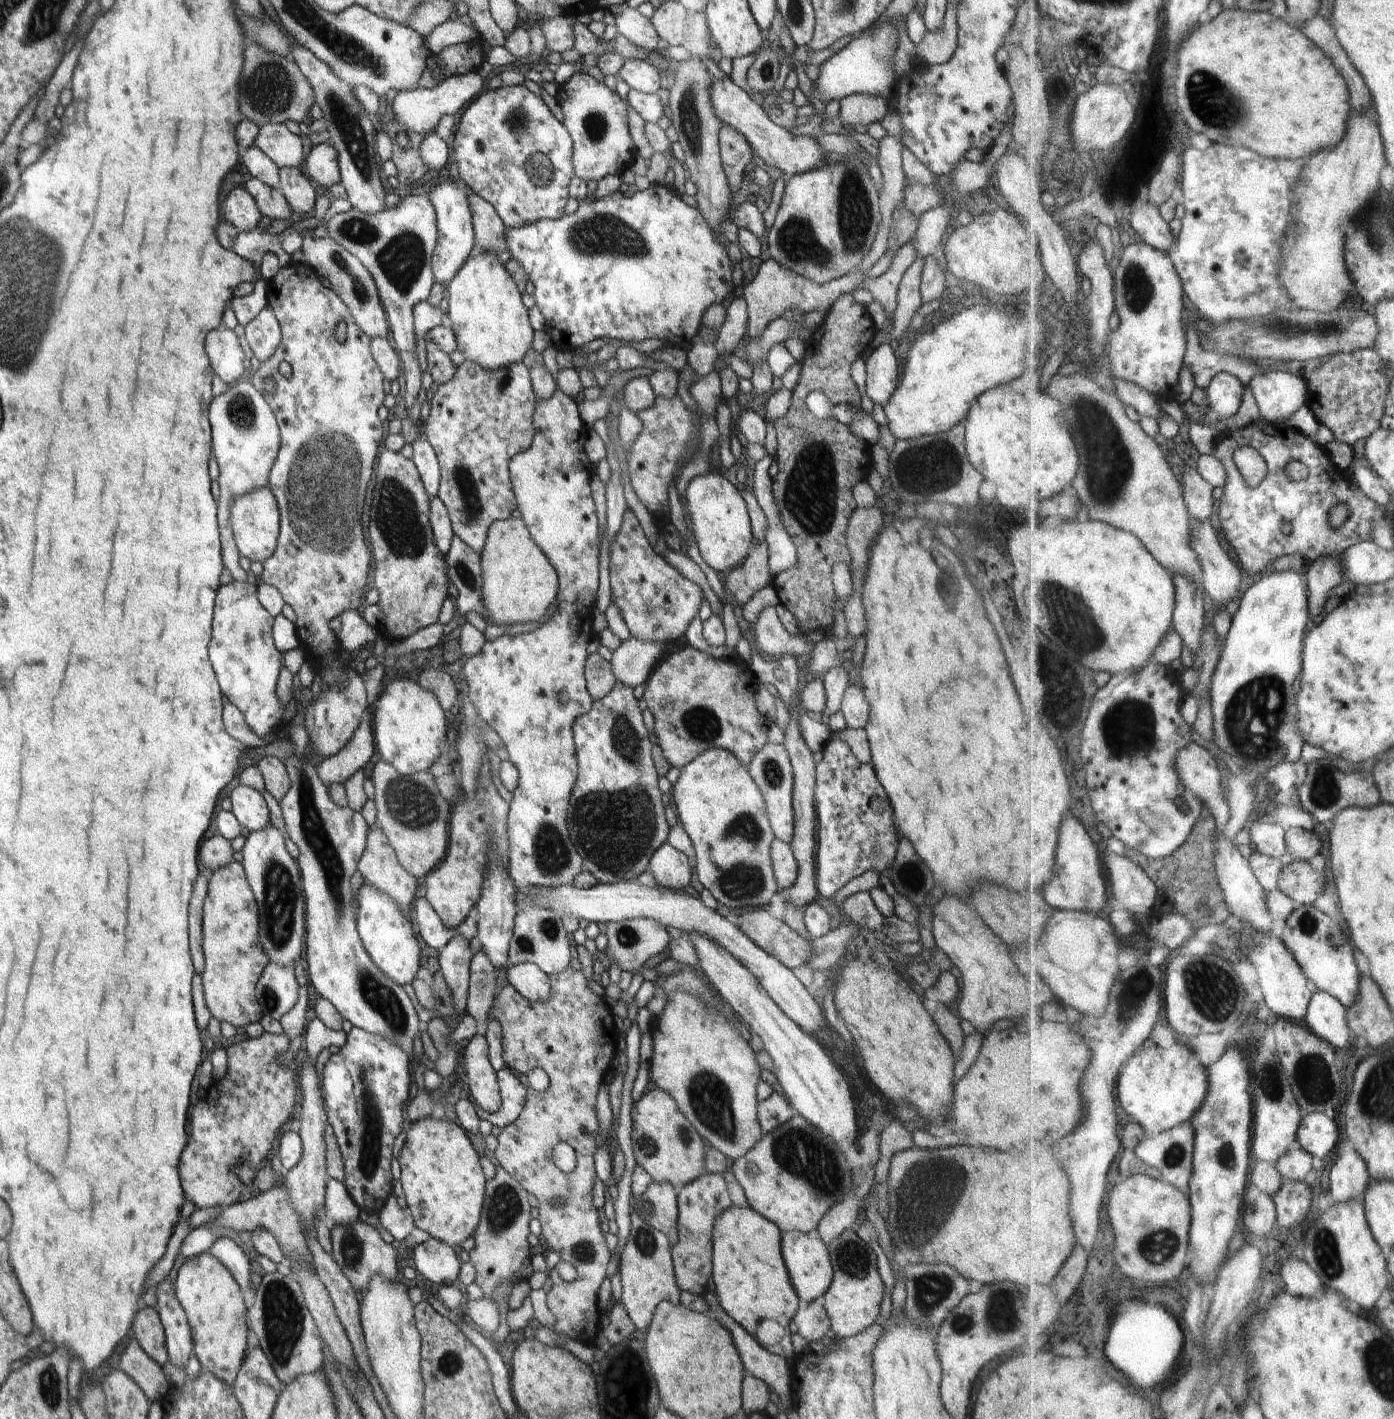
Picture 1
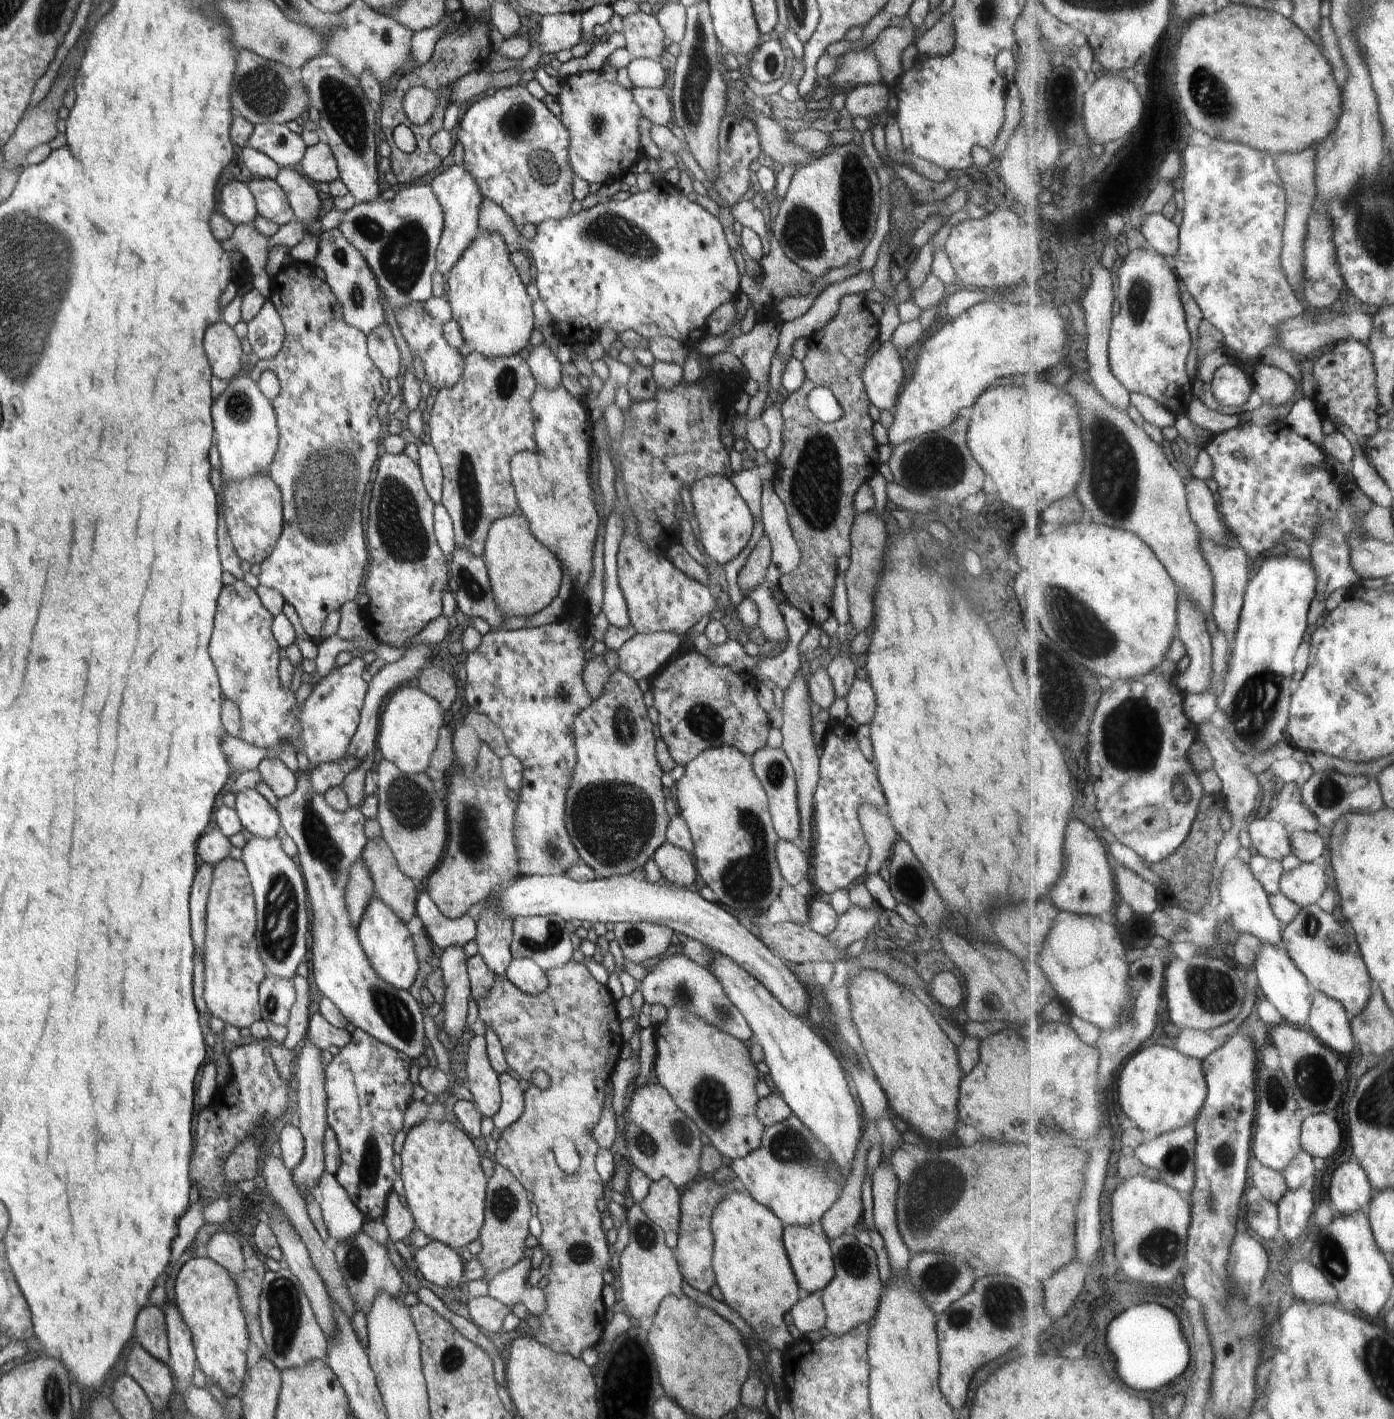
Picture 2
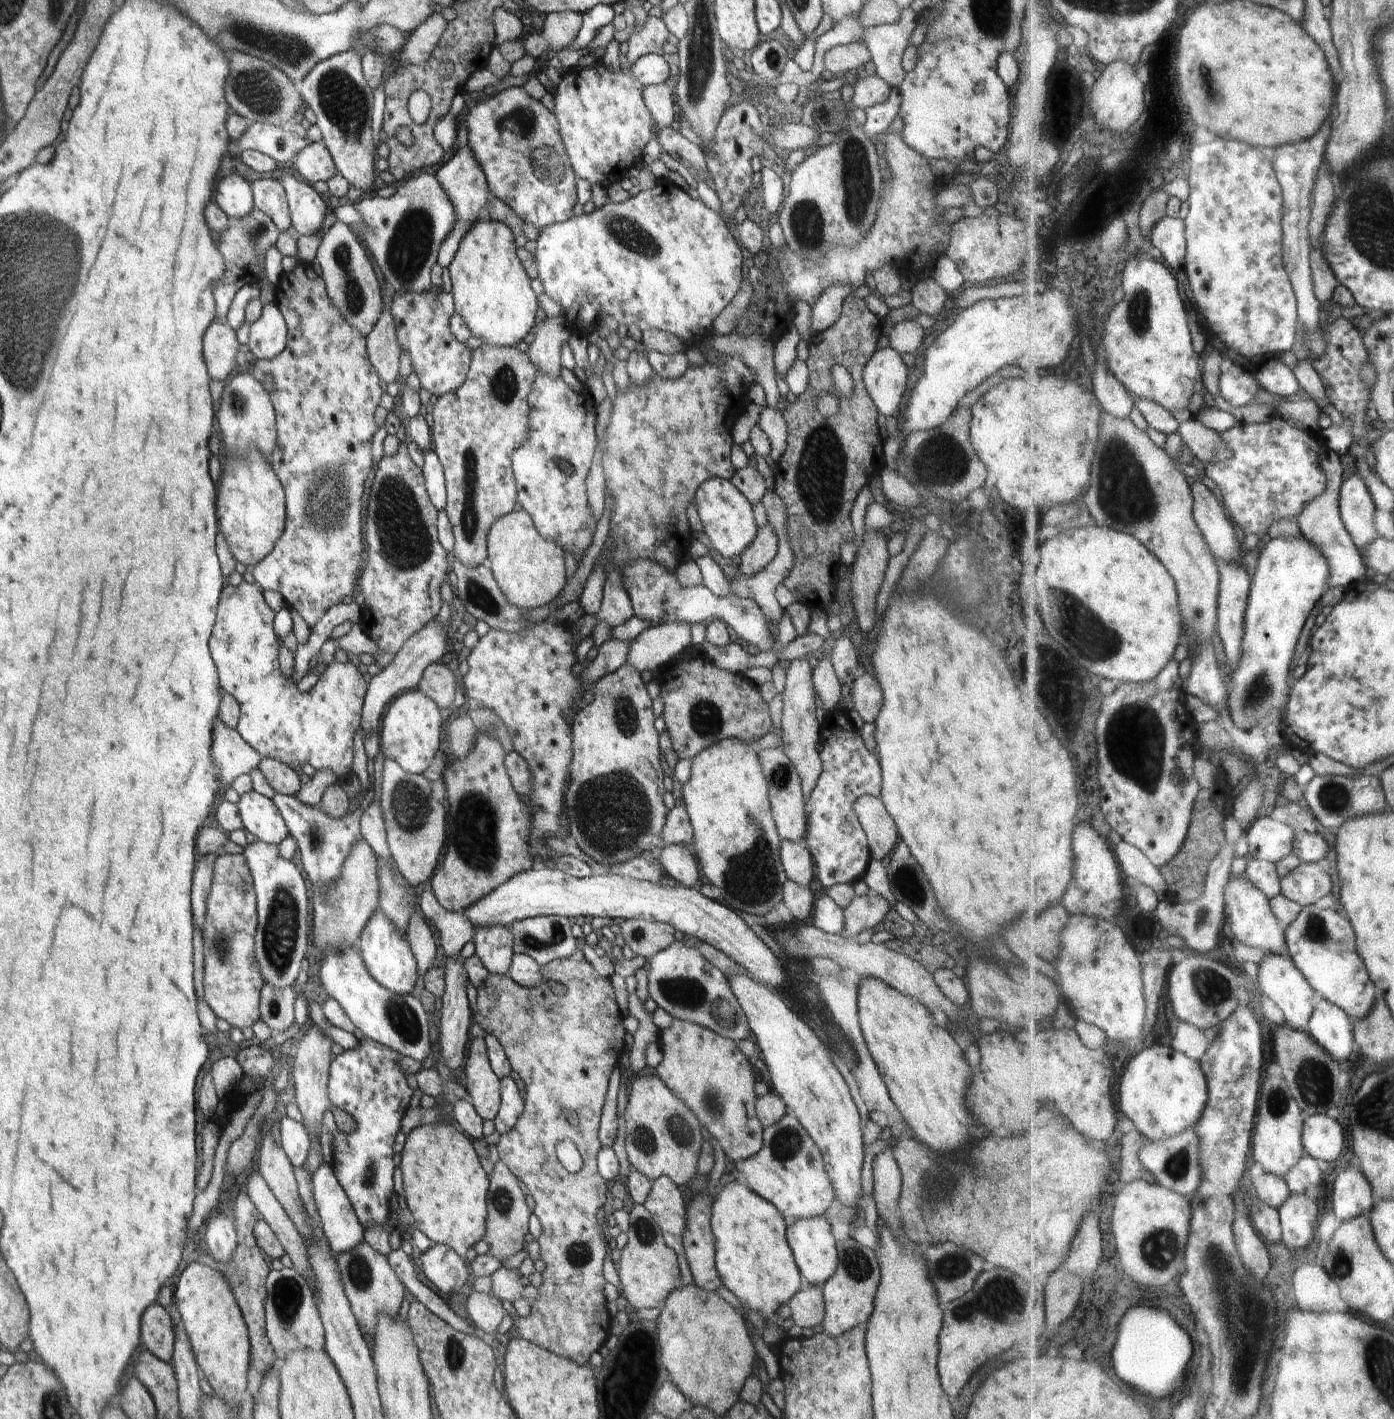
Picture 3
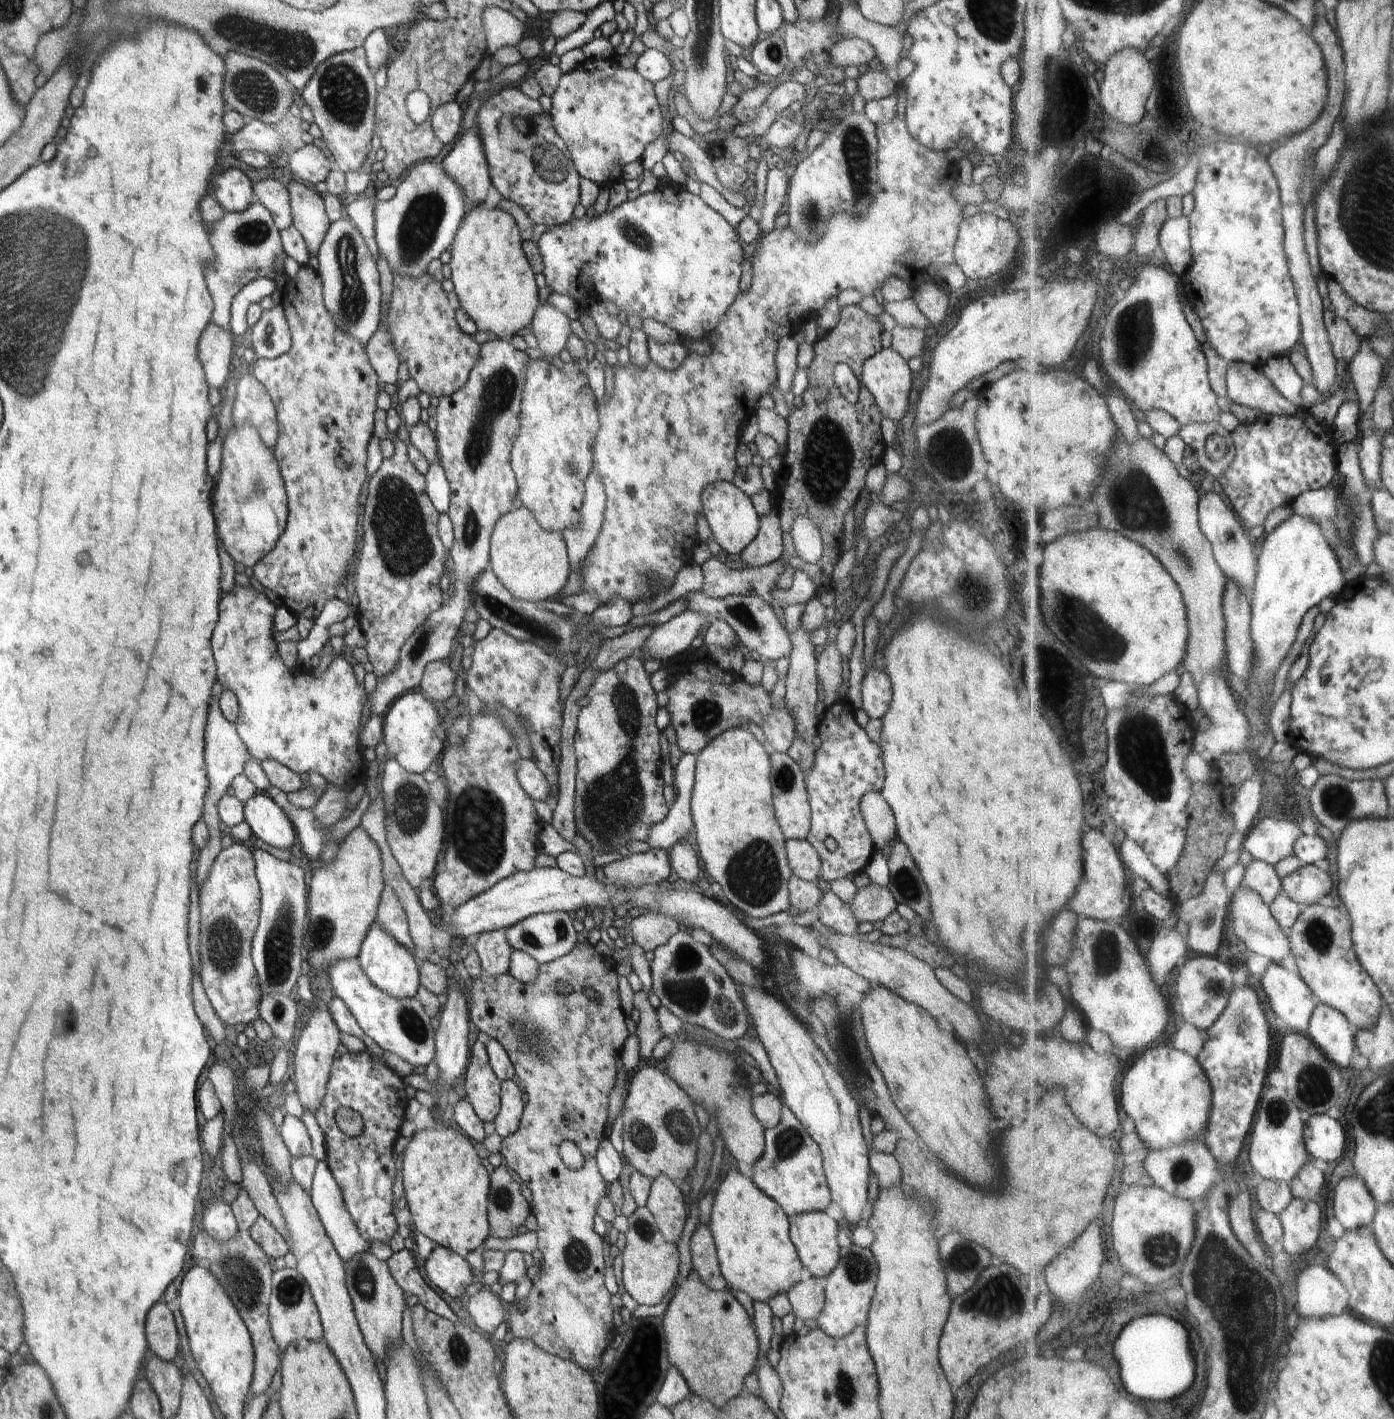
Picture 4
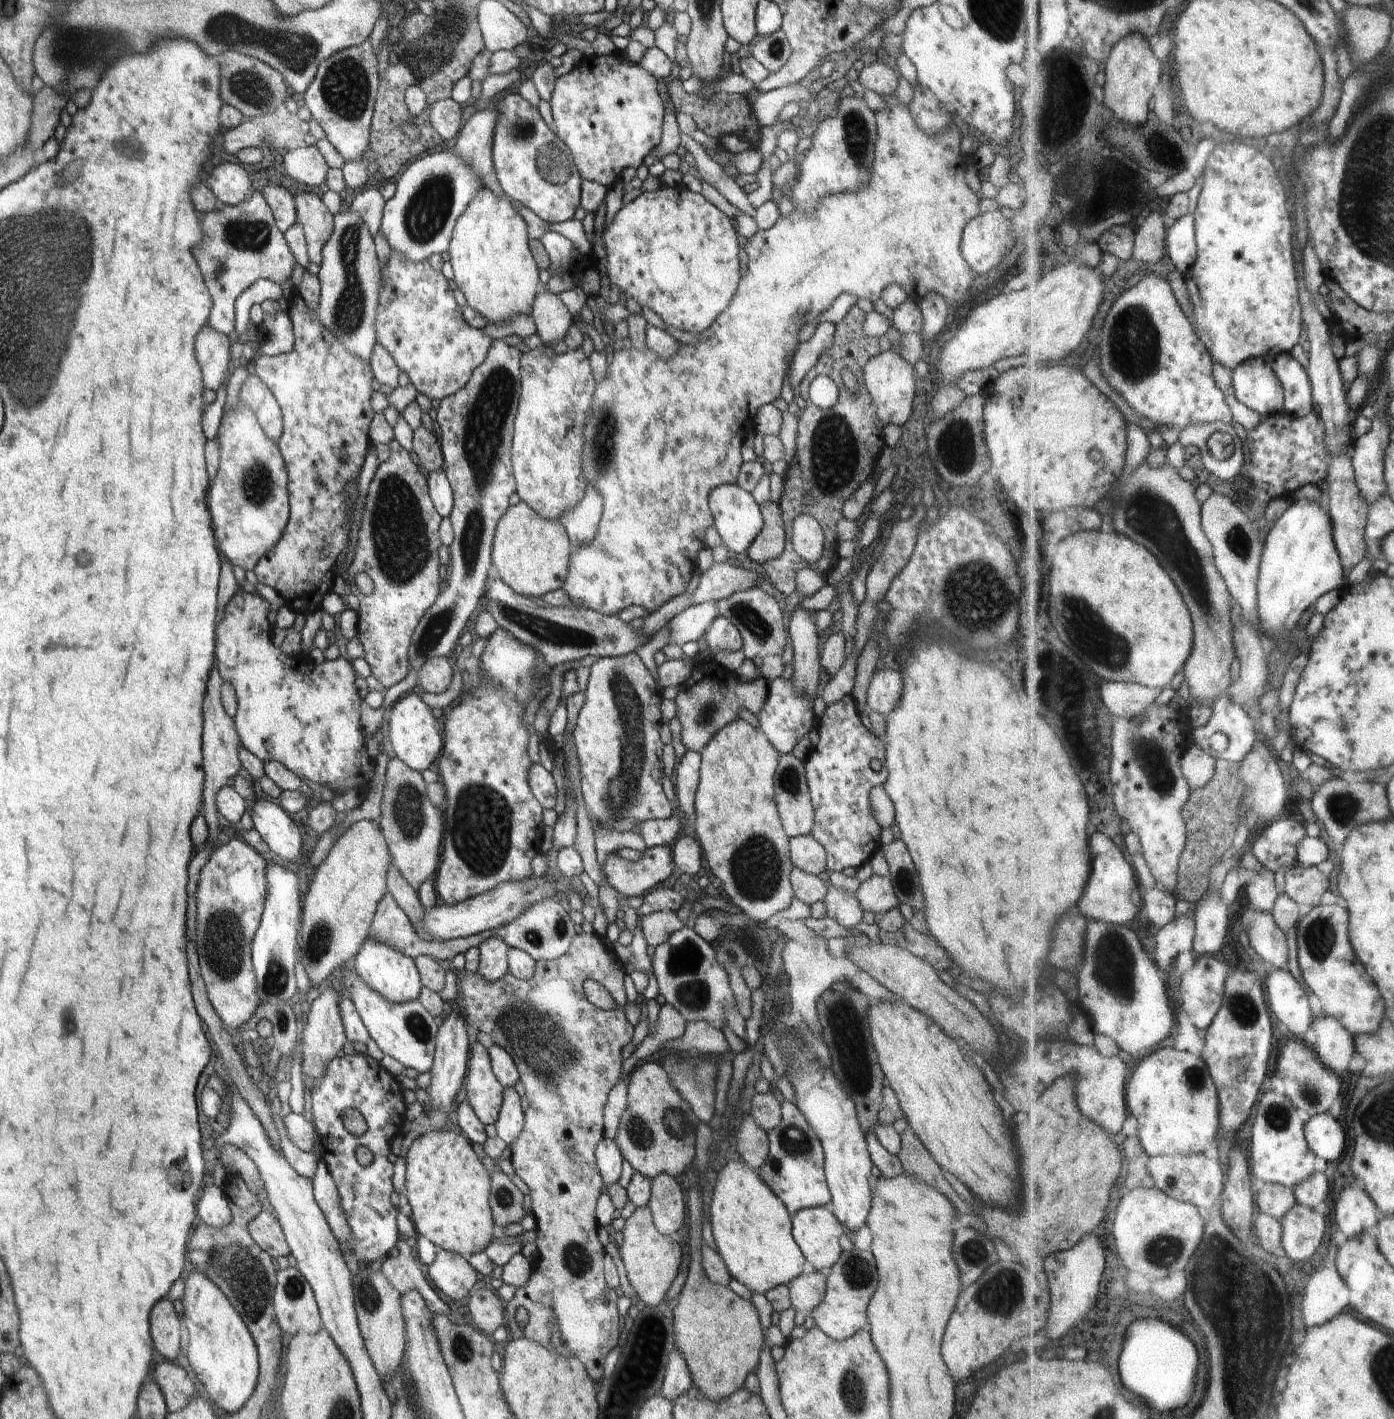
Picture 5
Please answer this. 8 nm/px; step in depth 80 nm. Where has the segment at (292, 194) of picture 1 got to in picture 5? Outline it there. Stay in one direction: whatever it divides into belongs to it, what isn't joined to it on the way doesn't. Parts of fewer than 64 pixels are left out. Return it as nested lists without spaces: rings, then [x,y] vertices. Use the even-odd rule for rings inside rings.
[[[298,191],[293,196],[297,221],[304,228],[310,262],[321,263],[321,250],[333,231],[333,215],[318,195]]]

